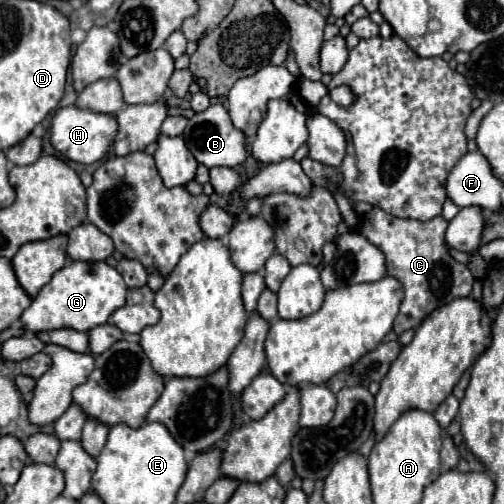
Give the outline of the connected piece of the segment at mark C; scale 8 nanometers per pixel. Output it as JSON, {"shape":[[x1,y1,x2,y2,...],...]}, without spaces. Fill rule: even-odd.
{"shape":[[373,207,361,221,361,233,367,237,369,243,377,245,385,255,387,275,395,277,403,285,403,301,399,315,393,323,393,331,401,335,403,331,417,329,423,319,427,319,437,307,447,305,457,297,469,297,473,289,473,275,467,265,457,263,447,253,445,243,445,229,447,221,443,217,435,217,431,221,413,221,413,219,399,219,385,213,379,207]]}

